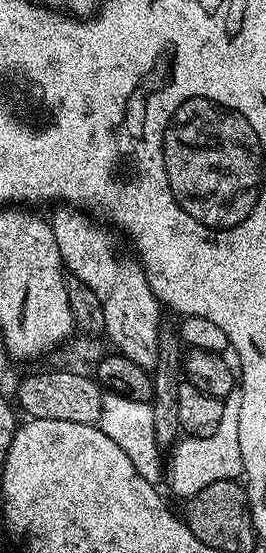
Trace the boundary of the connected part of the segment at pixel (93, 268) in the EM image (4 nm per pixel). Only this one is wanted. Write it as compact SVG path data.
M67 204L57 205L53 210L56 211L50 215L50 221L54 232L54 240L58 240L58 252L62 261L64 261L65 271L71 277L82 280L82 284L87 284L94 291L94 296L98 296L98 301L102 304L102 312L106 316L104 334L116 345L113 347L130 360L134 360L134 364L152 372L158 360L158 332L162 319L162 313L160 313L162 303L154 296L154 292L144 275L143 266L129 251L128 255L120 247L120 242L116 239L118 237L117 231L109 228L103 221L97 220L91 213L80 208L73 208Z

